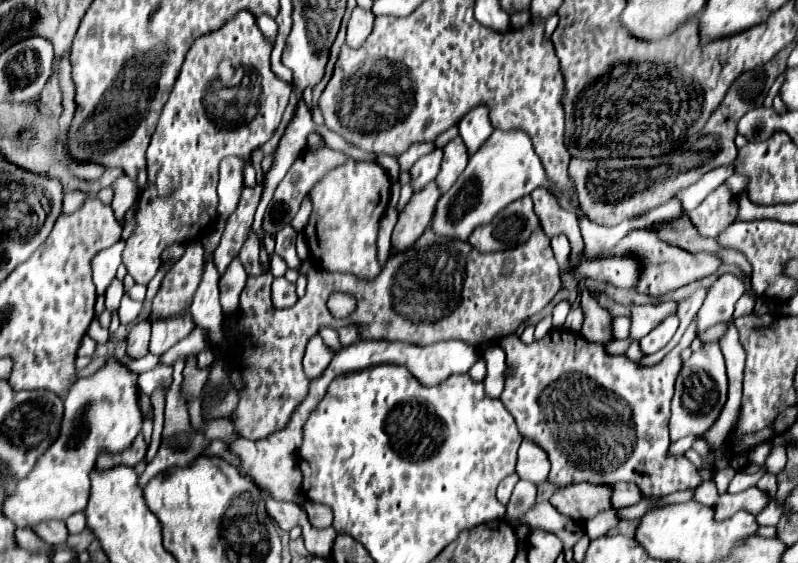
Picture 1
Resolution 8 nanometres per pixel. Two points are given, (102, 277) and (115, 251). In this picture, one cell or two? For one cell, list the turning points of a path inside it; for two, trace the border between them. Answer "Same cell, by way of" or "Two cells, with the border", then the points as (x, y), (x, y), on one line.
Same cell, by way of (102, 266)

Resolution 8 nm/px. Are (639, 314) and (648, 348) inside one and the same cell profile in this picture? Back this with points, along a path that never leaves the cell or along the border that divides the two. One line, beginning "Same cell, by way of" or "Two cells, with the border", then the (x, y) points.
Two cells, with the border (639, 342), (646, 334), (649, 334), (656, 328), (664, 318), (676, 313)

